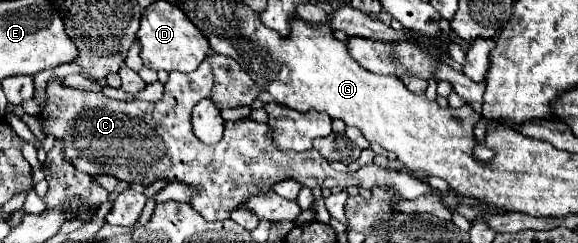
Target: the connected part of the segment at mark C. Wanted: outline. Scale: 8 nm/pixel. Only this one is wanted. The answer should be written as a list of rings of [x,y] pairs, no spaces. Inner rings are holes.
[[[203,60],[195,72],[171,72],[169,82],[165,84],[165,94],[155,104],[143,100],[119,102],[101,92],[65,88],[61,86],[61,80],[51,80],[47,84],[47,106],[41,114],[41,122],[45,134],[63,138],[65,158],[85,174],[109,174],[127,182],[155,182],[165,178],[197,186],[201,192],[189,204],[199,214],[205,214],[207,220],[223,220],[223,210],[231,212],[257,192],[271,190],[275,182],[289,178],[307,188],[385,188],[389,192],[397,192],[405,200],[415,200],[425,194],[447,194],[431,188],[411,172],[387,170],[373,162],[351,174],[333,170],[317,150],[285,154],[273,146],[273,128],[255,120],[225,122],[223,140],[219,144],[205,146],[193,134],[191,110],[200,100],[210,96],[213,84],[213,72],[207,60]]]

